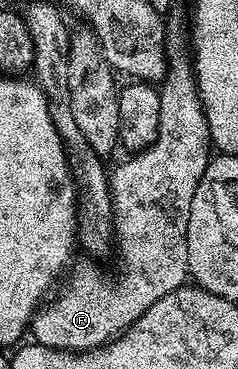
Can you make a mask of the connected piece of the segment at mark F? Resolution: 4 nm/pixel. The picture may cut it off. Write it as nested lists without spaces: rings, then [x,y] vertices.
[[[169,16],[166,21],[166,32],[168,34],[168,76],[164,78],[159,86],[160,94],[160,110],[158,111],[158,135],[156,142],[147,145],[141,153],[131,154],[116,170],[110,173],[110,188],[112,197],[112,220],[115,221],[115,252],[120,253],[120,273],[121,277],[117,279],[116,286],[113,287],[108,281],[100,281],[99,264],[88,263],[90,265],[80,265],[76,270],[73,268],[67,274],[68,282],[59,289],[55,294],[56,301],[49,300],[37,312],[36,316],[31,318],[30,333],[33,333],[35,344],[45,345],[51,349],[62,349],[65,353],[86,353],[94,349],[99,349],[101,345],[107,345],[113,337],[117,336],[121,331],[133,325],[142,315],[146,315],[146,311],[150,311],[150,307],[154,307],[154,303],[158,303],[158,299],[162,299],[162,295],[170,295],[170,291],[180,289],[189,280],[188,271],[188,254],[190,252],[190,230],[192,228],[192,204],[194,203],[194,193],[198,191],[198,183],[202,179],[202,175],[206,171],[210,160],[210,154],[213,152],[214,146],[212,136],[208,134],[208,120],[204,114],[204,104],[200,102],[200,93],[196,90],[196,74],[192,71],[193,58],[190,56],[190,37],[186,32],[186,25],[179,21],[178,18]]]

